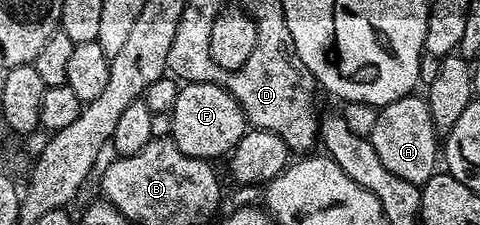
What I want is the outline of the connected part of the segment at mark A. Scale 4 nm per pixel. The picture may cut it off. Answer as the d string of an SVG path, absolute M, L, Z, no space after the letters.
M413 93L406 97L398 97L398 101L379 108L378 121L370 138L374 145L374 153L378 153L382 165L386 165L390 173L410 181L414 186L423 187L432 175L437 174L438 132L430 117L430 105L423 94Z

